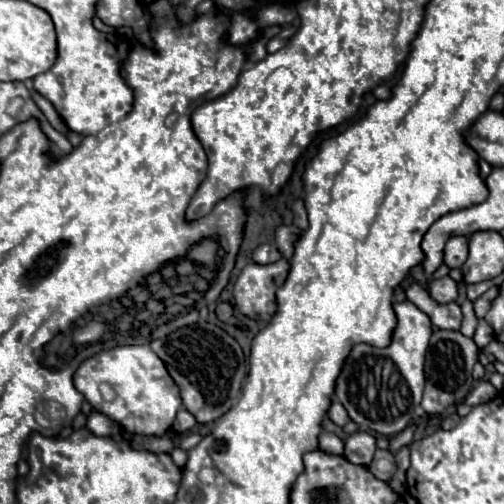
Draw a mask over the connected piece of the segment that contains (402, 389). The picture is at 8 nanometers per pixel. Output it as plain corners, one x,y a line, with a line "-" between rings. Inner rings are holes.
394,303
398,325
392,345
376,349
372,345
356,345
344,363
336,381
336,399
346,407
350,419
380,435
396,435
408,427
424,391
424,353
432,335
432,323
414,303

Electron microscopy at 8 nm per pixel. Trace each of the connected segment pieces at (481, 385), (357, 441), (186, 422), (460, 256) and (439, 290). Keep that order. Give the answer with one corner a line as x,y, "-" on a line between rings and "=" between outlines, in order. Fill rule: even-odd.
486,379
478,381
478,385
470,391
470,395
464,399
466,405
482,405
488,403
490,399
496,397
496,387
492,383
488,383
=
356,431
356,433
352,433
346,439
344,457
350,463
366,465
368,467
370,461
372,461
372,457
374,457
374,451
376,451
376,439
374,439
374,435
370,435
366,431
=
180,409
178,415
176,415
176,419
174,419
172,429
178,431
178,433
190,433
194,427
196,427
194,415
190,415
190,411
186,411
186,409
=
452,235
444,247
444,265
450,269
462,267
468,259
468,239
462,235
=
450,277
434,279
434,281
430,283
428,291
430,291
430,297
432,297
436,303
442,303
442,305
452,303
452,301
456,301
456,297
458,297
458,285
456,285
456,281
452,281

